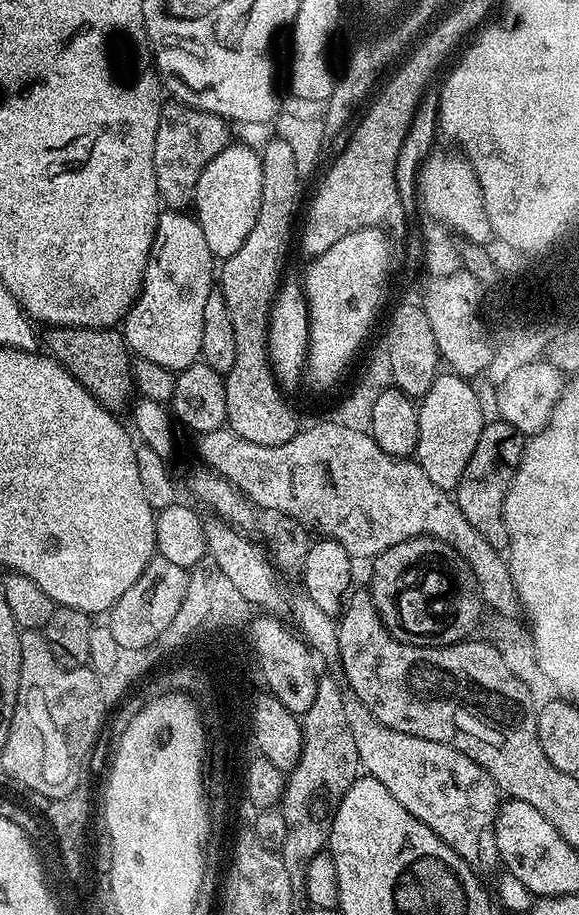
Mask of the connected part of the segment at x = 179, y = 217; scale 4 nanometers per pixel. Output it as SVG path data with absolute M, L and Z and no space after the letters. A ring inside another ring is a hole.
M180 210L161 211L148 255L148 265L144 271L144 285L132 303L132 309L122 321L124 341L140 360L158 362L158 366L166 366L177 374L200 360L202 314L206 307L206 298L210 298L214 290L214 257L210 246L206 246L206 234L202 234L202 226L198 221L191 215L184 215L188 214Z

